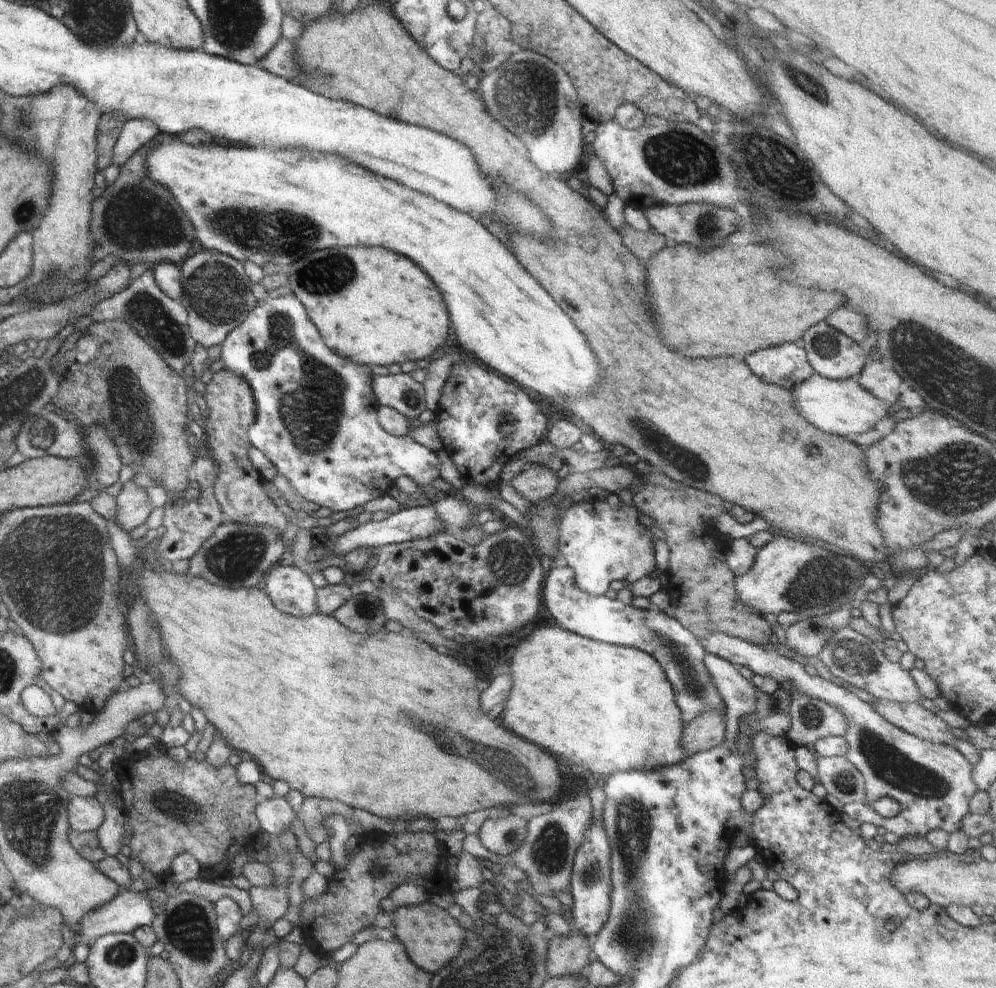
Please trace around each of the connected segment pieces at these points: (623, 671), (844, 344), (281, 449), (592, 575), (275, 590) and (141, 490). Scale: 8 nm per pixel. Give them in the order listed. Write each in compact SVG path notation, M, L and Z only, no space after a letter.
M542 626L542 628L534 630L531 634L523 638L518 646L515 646L512 660L514 660L514 668L512 668L512 690L510 690L510 696L506 700L506 706L504 706L504 712L502 712L502 720L518 736L522 736L526 740L532 740L539 747L546 748L548 746L548 750L554 754L555 758L558 756L558 758L570 760L572 766L576 764L580 770L584 768L584 770L596 774L596 780L600 776L609 777L616 771L620 772L620 770L672 766L672 764L680 764L686 758L690 758L690 752L682 744L685 724L684 718L682 718L682 710L676 704L676 692L674 692L670 680L666 678L666 673L663 671L660 663L647 652L638 650L637 648L592 640L591 638L574 634L574 632L564 630L564 628L558 626Z
M826 321L812 325L800 341L814 372L829 379L857 379L864 368L864 350Z
M291 294L258 301L246 320L228 333L220 348L223 368L244 378L254 394L256 420L246 430L250 444L258 448L272 462L276 472L306 500L333 512L346 512L389 495L398 476L410 476L419 486L441 481L440 458L435 452L418 444L409 434L397 437L380 426L377 420L380 404L372 390L371 368L354 364L330 350L310 322L304 306Z
M590 496L590 500L582 500L582 504L571 505L561 518L561 530L559 542L557 543L560 563L572 568L576 586L590 594L590 596L600 596L606 591L612 580L622 580L626 585L632 586L645 576L650 576L657 566L654 555L654 541L661 536L659 532L651 527L640 523L643 514L636 506L623 504L621 508L614 508L614 504L608 504L605 500L595 500Z
M288 560L272 567L264 590L284 614L306 618L318 613L317 588L305 572Z
M135 478L121 486L120 494L115 497L117 524L128 532L144 524L154 509L146 490Z

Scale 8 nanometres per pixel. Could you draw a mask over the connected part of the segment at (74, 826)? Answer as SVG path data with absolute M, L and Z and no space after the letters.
M74 795L69 803L68 815L71 830L76 830L76 832L97 830L104 818L102 806L95 796L86 798Z

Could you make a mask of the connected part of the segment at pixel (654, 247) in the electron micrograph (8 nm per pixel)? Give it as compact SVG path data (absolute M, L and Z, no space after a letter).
M626 225L618 232L622 236L624 246L630 252L633 252L634 256L644 264L648 264L652 260L652 256L656 256L667 244L666 238L654 230L647 232L637 231L631 226Z

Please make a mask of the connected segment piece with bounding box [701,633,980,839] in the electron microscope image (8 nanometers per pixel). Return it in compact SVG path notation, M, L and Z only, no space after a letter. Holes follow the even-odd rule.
M714 633L701 642L706 653L716 654L731 662L740 664L760 674L776 680L780 684L789 684L802 696L820 698L826 704L838 708L846 718L848 728L843 736L848 748L845 757L862 774L866 800L842 806L839 811L851 820L862 824L882 826L896 834L898 838L926 836L931 830L956 832L961 828L961 820L969 813L970 798L980 788L972 780L972 764L953 746L922 740L902 728L890 724L880 716L869 702L848 692L848 690L827 681L805 668L802 663L780 654L769 646L758 646L741 638ZM882 797L889 797L900 804L896 816L883 817L872 804Z

